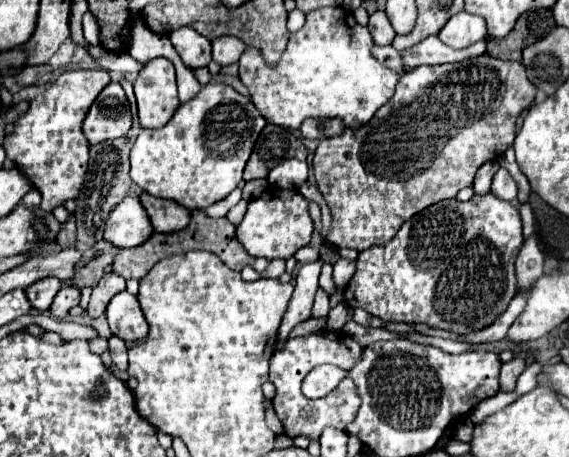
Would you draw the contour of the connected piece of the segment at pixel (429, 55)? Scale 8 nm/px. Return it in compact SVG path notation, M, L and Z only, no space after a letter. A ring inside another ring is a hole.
M430 36L430 38L424 38L422 42L418 42L416 46L404 50L402 60L404 60L404 66L408 70L412 70L422 64L460 62L460 60L466 60L472 56L480 56L484 52L486 52L486 40L480 40L468 48L462 48L462 50L454 50L454 48L442 44L438 36Z

